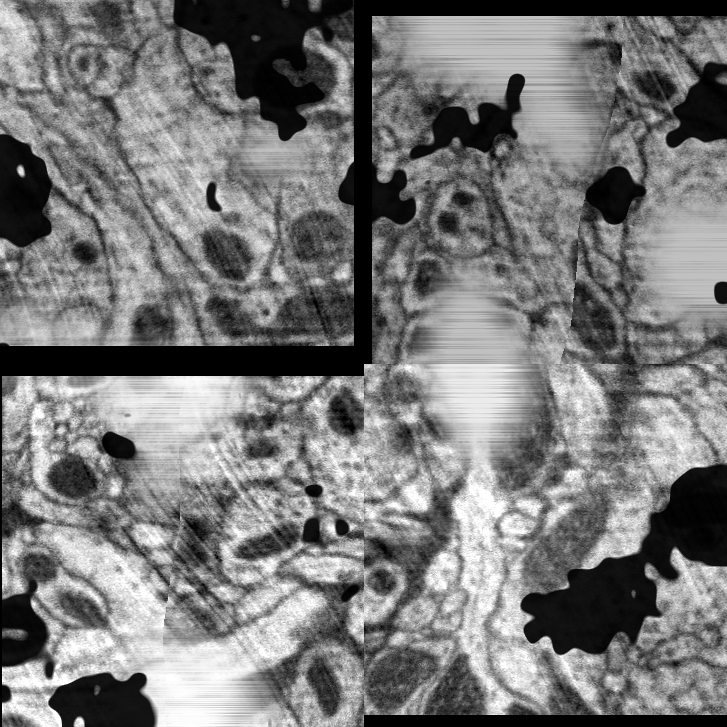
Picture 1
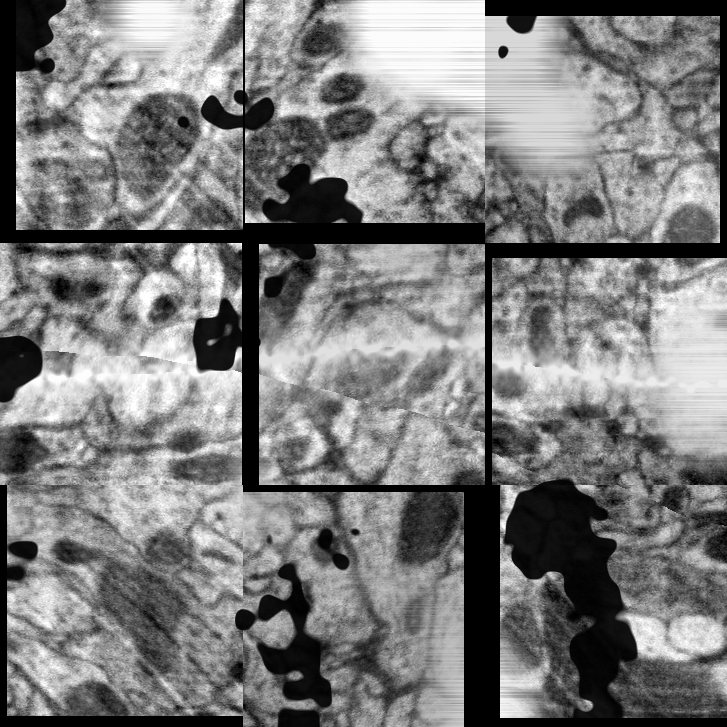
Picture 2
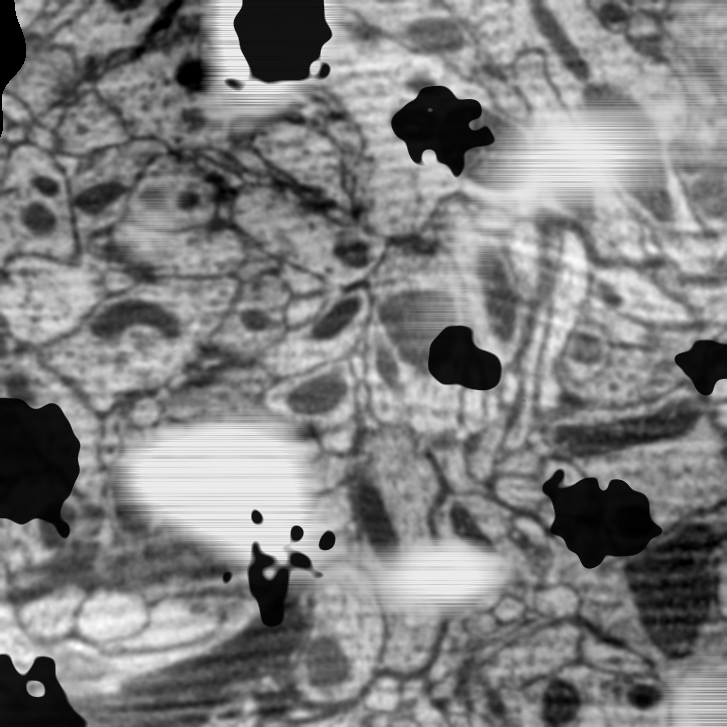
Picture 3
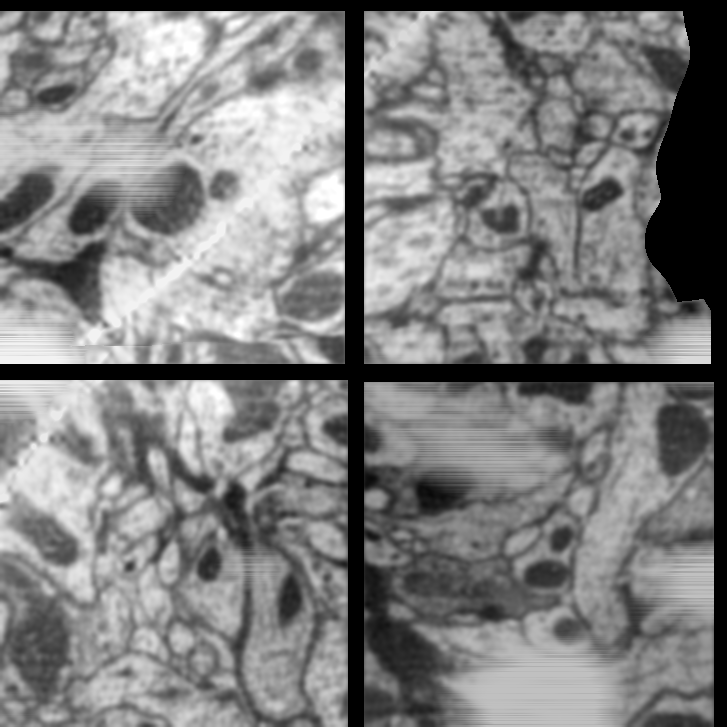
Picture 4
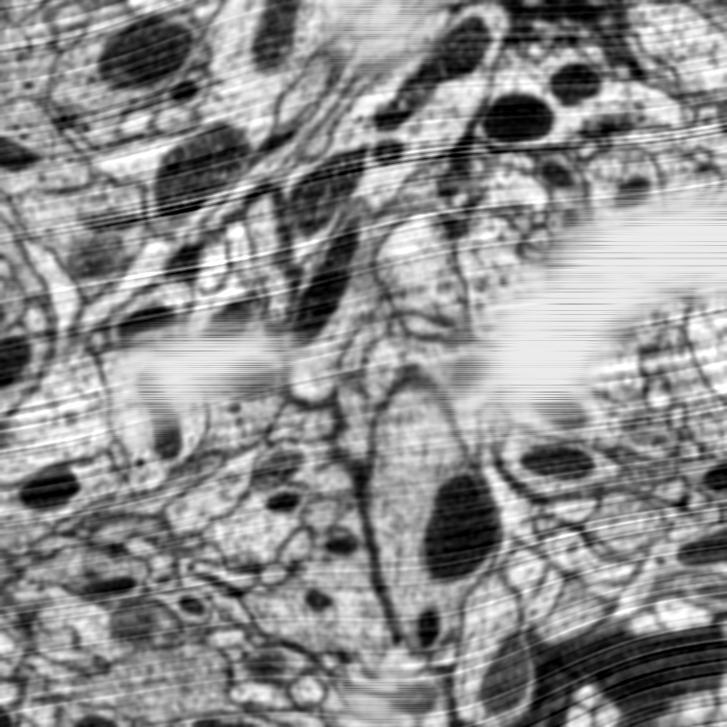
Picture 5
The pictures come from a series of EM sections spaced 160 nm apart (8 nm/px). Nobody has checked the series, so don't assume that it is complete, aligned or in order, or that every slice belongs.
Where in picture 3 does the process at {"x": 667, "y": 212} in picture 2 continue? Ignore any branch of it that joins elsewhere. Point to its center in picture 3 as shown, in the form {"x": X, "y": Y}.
{"x": 29, "y": 222}

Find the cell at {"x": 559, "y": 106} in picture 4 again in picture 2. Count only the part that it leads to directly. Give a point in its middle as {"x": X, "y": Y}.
{"x": 654, "y": 134}

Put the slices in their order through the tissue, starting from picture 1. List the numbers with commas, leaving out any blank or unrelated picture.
1, 4, 3, 2, 5

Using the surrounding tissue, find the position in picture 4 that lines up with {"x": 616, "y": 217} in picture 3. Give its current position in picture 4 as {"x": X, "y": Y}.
{"x": 57, "y": 221}

